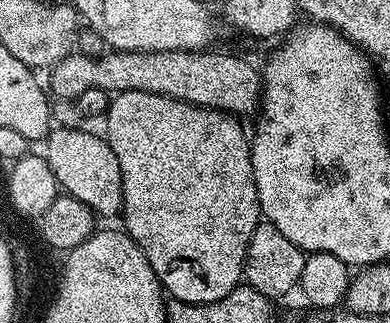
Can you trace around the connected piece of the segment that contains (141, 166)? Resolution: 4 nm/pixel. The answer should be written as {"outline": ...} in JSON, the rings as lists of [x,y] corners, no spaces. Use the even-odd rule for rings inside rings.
{"outline":[[[127,91],[116,94],[110,100],[109,107],[103,118],[103,136],[109,142],[111,151],[115,151],[115,159],[119,159],[119,171],[123,179],[123,218],[125,217],[124,232],[147,255],[155,275],[161,281],[161,288],[172,300],[182,301],[188,305],[202,305],[203,303],[215,303],[226,297],[232,289],[242,284],[245,272],[245,256],[247,247],[251,243],[251,235],[255,231],[257,222],[262,220],[261,200],[259,191],[255,187],[255,175],[251,167],[250,138],[245,137],[245,129],[236,116],[222,113],[220,109],[207,109],[200,105],[192,105],[186,101],[177,101],[173,97],[164,97],[158,93],[147,91]]]}

